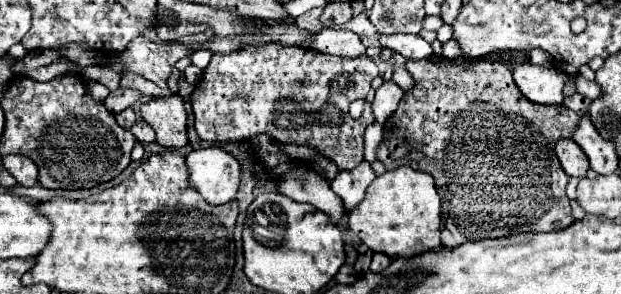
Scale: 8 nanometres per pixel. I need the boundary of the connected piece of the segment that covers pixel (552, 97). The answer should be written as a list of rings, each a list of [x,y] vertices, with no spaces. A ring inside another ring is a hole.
[[[532,63],[514,67],[514,83],[520,93],[538,105],[562,105],[562,89],[566,85],[566,73],[556,67],[540,67]]]

